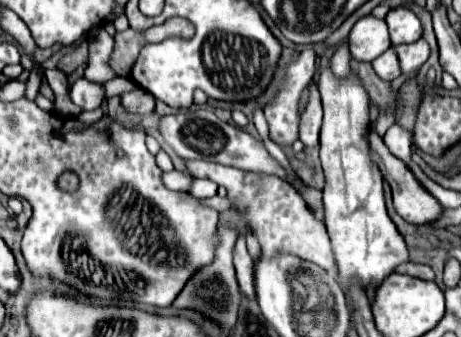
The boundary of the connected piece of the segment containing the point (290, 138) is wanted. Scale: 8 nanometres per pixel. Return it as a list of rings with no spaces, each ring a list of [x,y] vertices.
[[[304,48],[286,68],[286,80],[278,94],[266,104],[264,114],[270,126],[270,138],[280,146],[292,146],[298,140],[300,98],[316,70],[316,52]]]

